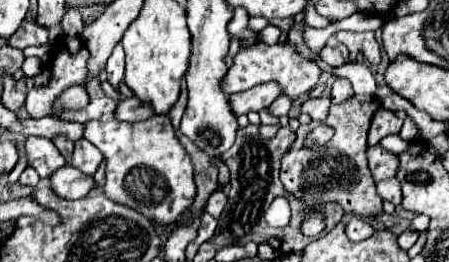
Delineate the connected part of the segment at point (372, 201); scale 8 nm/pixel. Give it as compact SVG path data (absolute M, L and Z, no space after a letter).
M353 95L345 103L331 105L325 123L335 129L335 135L327 145L323 145L317 151L309 151L303 147L305 135L317 123L311 121L309 125L299 125L297 139L283 155L283 163L281 163L281 181L285 189L313 209L317 209L313 201L339 201L345 213L355 213L361 217L371 217L381 213L383 211L381 197L377 195L375 181L371 177L367 155L365 155L369 123L379 107L381 103L375 95Z

